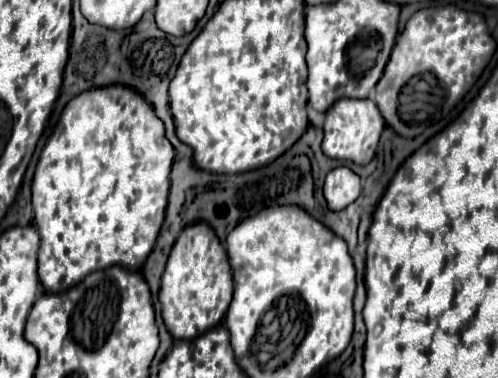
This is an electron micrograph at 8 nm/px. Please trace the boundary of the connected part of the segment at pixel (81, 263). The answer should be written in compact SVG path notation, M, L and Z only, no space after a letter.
M111 84L111 86L81 92L73 100L67 102L51 138L47 140L47 144L45 144L41 156L39 156L35 176L33 176L33 212L35 212L37 230L39 230L39 236L41 236L39 280L41 280L41 284L45 286L47 292L65 292L73 284L79 284L89 272L109 268L113 264L121 264L121 266L131 268L131 270L141 268L141 264L145 262L145 258L153 250L155 238L157 238L159 228L161 228L163 218L165 218L165 206L167 206L167 194L169 194L169 172L171 172L173 156L175 156L175 148L165 138L163 122L153 112L153 106L143 96L139 96L139 92L135 92L133 88L121 86L121 84Z

